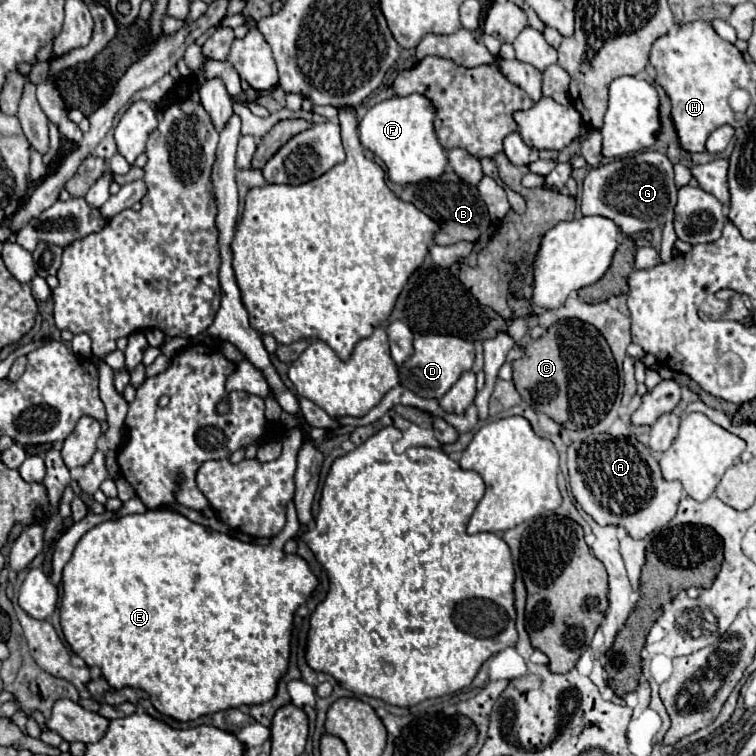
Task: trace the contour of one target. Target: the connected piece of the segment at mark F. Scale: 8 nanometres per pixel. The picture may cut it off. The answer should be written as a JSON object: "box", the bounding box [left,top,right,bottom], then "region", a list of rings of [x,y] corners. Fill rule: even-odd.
{"box":[358,93,448,185],"region":[[[418,93],[406,97],[394,95],[392,99],[380,101],[366,111],[366,115],[358,125],[360,143],[384,161],[388,169],[388,179],[392,183],[406,185],[422,179],[436,179],[444,173],[448,159],[446,151],[440,147],[434,135],[432,119],[434,109],[430,107],[430,101],[424,95]]]}

